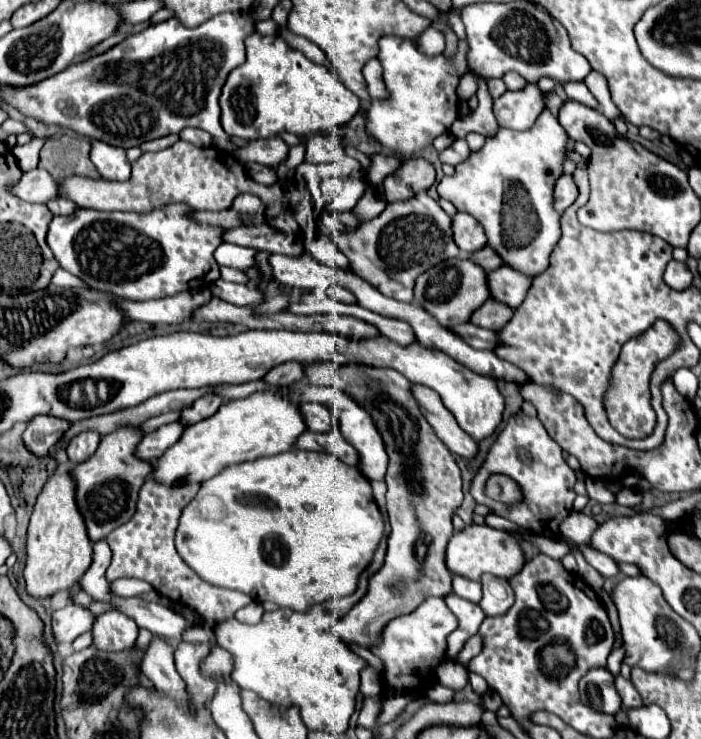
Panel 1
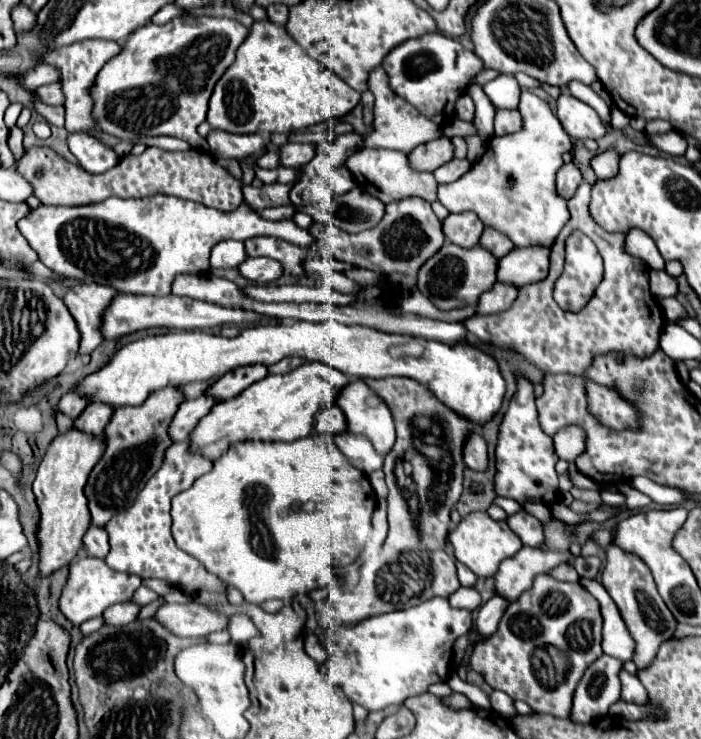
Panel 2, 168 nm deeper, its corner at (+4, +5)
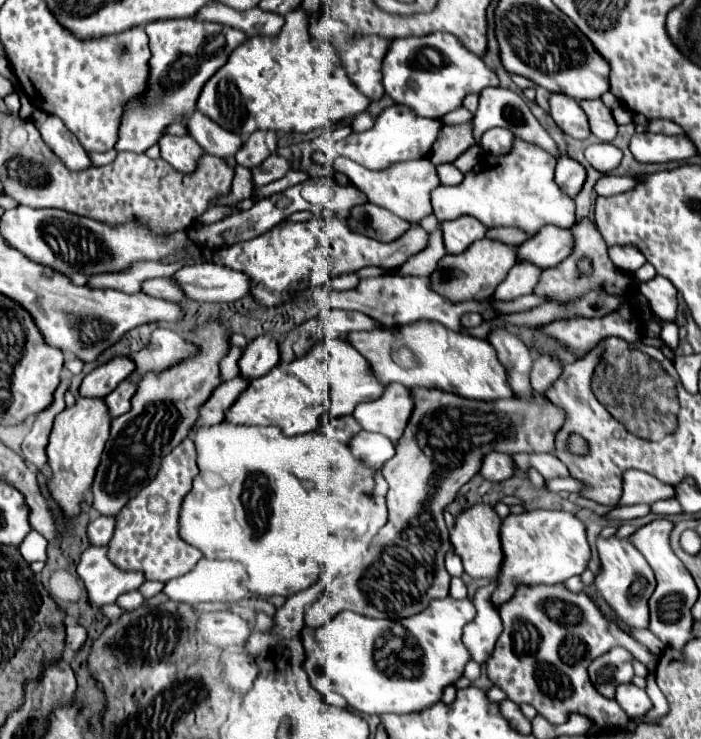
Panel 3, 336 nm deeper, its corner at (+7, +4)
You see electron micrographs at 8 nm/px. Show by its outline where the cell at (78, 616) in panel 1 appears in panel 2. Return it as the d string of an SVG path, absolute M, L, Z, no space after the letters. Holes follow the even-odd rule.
M81 558L81 560L71 564L69 580L67 580L65 588L63 588L59 608L73 624L79 626L89 618L101 616L109 606L113 606L117 602L131 600L131 596L133 596L133 592L137 588L139 588L139 576L115 572L101 558Z

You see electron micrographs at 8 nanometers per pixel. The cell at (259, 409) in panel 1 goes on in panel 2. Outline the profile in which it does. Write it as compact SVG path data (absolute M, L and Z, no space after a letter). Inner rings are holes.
M305 362L299 368L295 368L293 372L283 374L283 376L281 374L269 374L265 380L259 380L259 382L251 384L249 388L245 388L233 400L223 400L223 402L215 404L215 408L205 418L201 418L201 422L193 430L193 434L189 438L191 448L193 448L193 452L205 454L205 458L209 458L209 460L217 460L217 456L221 456L221 452L225 452L225 448L229 448L231 442L243 442L243 440L293 442L293 440L305 438L313 430L315 412L323 404L331 404L331 398L335 398L349 382L351 382L349 376L345 376L343 372L337 372L337 370L333 370L333 368L329 368L327 364L321 364L321 362Z

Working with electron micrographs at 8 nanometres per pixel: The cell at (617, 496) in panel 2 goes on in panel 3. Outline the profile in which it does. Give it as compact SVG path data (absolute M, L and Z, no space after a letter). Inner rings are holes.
M626 471L624 491L618 505L636 505L636 503L654 503L658 499L672 499L674 487L658 481L656 477L644 471Z

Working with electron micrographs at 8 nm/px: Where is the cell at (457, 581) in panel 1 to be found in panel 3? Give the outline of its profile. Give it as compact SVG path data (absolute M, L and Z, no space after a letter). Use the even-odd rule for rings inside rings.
M448 551L448 553L446 553L446 571L448 571L452 577L462 577L462 573L464 573L462 561L460 561L460 557L458 557L454 551Z

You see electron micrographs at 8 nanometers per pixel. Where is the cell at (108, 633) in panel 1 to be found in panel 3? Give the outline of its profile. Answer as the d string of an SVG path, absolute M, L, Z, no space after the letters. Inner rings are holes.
M130 591L130 593L124 593L122 597L118 597L116 605L122 607L124 611L132 611L132 609L138 609L142 605L144 597L138 593L138 591Z

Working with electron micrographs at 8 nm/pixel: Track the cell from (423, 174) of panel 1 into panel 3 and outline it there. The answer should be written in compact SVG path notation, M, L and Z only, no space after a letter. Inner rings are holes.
M462 123L462 125L454 125L448 127L444 125L438 133L438 139L434 141L428 159L432 165L440 165L440 163L452 163L460 153L464 153L470 145L474 145L474 137L472 137L472 123Z

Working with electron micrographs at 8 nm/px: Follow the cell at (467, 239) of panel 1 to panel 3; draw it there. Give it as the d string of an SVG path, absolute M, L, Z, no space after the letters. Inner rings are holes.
M462 215L454 221L442 223L442 239L444 239L446 251L452 253L452 255L462 253L476 239L482 239L484 233L486 233L486 227L470 215Z

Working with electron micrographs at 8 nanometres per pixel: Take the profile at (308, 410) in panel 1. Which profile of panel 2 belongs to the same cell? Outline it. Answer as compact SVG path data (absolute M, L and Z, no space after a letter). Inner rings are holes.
M327 404L323 406L317 416L315 416L315 428L317 432L325 432L325 434L341 434L347 430L347 420L341 408L337 408L337 404Z

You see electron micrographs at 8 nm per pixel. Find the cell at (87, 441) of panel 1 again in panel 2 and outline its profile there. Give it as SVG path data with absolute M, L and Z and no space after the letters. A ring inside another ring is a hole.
M103 402L89 404L89 408L85 408L85 412L75 420L75 424L77 424L77 428L99 436L105 430L111 416L113 416L113 406L103 404Z

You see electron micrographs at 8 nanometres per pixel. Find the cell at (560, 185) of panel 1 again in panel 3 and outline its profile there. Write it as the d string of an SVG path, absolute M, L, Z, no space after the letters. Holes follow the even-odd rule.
M562 155L558 159L558 165L556 165L556 185L568 195L568 197L576 197L582 183L586 179L586 171L584 167L570 159L568 155Z

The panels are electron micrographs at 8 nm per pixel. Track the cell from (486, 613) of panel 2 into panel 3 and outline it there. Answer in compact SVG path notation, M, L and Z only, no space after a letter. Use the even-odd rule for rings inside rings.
M524 511L520 515L508 515L502 521L502 551L504 563L498 575L498 589L492 593L490 601L494 607L506 603L516 585L554 585L562 583L572 575L580 575L586 569L590 559L590 547L586 541L584 523L576 519L576 515L568 511Z

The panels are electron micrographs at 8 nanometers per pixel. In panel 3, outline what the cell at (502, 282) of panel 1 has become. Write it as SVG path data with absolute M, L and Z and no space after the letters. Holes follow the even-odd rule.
M548 225L516 249L516 261L530 261L532 265L540 265L540 269L548 269L566 259L572 245L574 241L568 229Z

